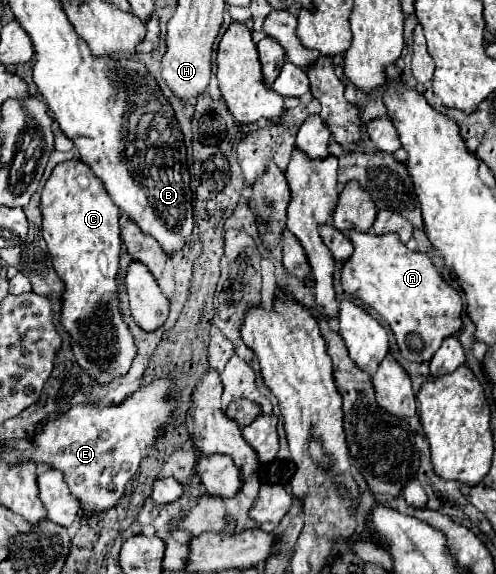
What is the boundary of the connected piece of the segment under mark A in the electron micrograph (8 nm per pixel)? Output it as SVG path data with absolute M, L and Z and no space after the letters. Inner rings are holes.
M349 232L355 248L351 258L343 262L343 290L367 306L371 306L391 326L401 356L411 362L429 362L443 338L461 330L461 298L439 276L437 268L423 252L411 252L397 234L377 236L373 232Z

